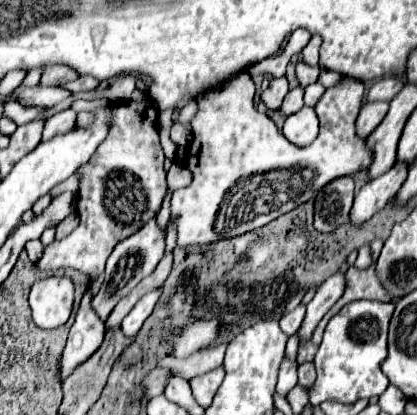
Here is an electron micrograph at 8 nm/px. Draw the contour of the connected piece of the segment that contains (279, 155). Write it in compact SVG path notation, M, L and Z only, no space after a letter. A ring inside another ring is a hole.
M240 72L240 74L232 76L230 80L226 80L226 84L220 84L220 86L212 88L210 92L198 96L198 100L196 100L196 104L198 104L198 112L196 112L196 116L194 116L192 122L190 122L192 128L194 128L194 142L200 142L198 164L192 168L194 180L192 180L192 184L190 184L188 188L180 188L180 190L176 190L176 192L172 194L172 216L176 216L178 246L210 244L210 242L216 242L216 240L222 240L222 238L234 238L234 236L240 236L240 234L244 234L244 232L250 232L250 230L262 228L262 226L266 226L268 222L276 220L278 216L282 216L282 214L294 210L296 206L308 202L316 192L320 192L320 190L322 190L326 184L330 184L332 180L342 178L342 176L354 176L356 172L360 172L360 170L368 170L368 168L370 168L372 158L374 158L372 148L366 146L366 138L358 138L358 134L356 134L356 118L358 118L360 108L362 108L362 104L364 104L364 84L362 84L362 82L358 82L358 80L350 80L350 78L344 78L338 86L326 90L326 94L322 96L322 100L316 104L318 118L320 118L320 134L318 134L318 138L316 138L310 146L304 146L304 148L294 146L294 144L290 144L286 138L282 138L280 132L278 132L278 128L276 128L276 124L274 124L266 114L258 112L258 110L254 108L252 100L254 100L254 82L250 80L250 76L248 76L246 72ZM222 206L224 206L224 224L222 224L222 228L218 228L218 220L220 220L220 210L222 210Z

